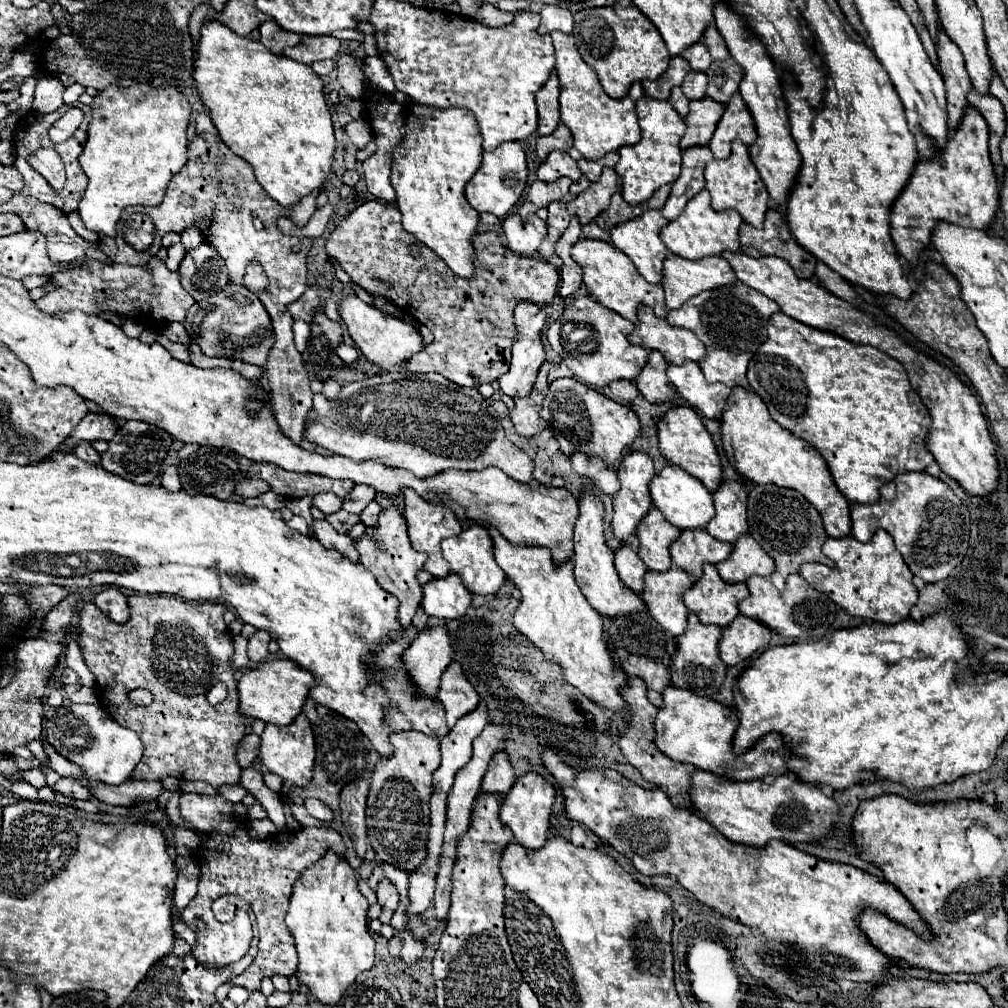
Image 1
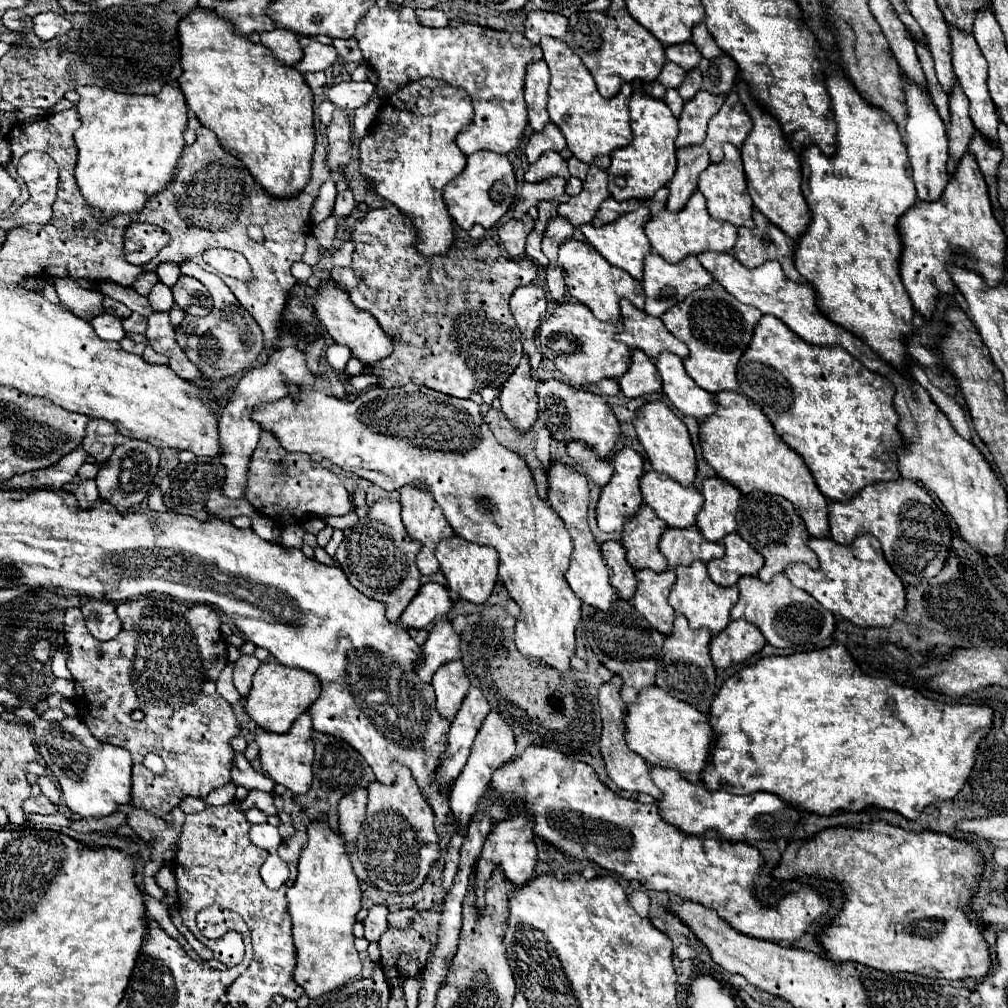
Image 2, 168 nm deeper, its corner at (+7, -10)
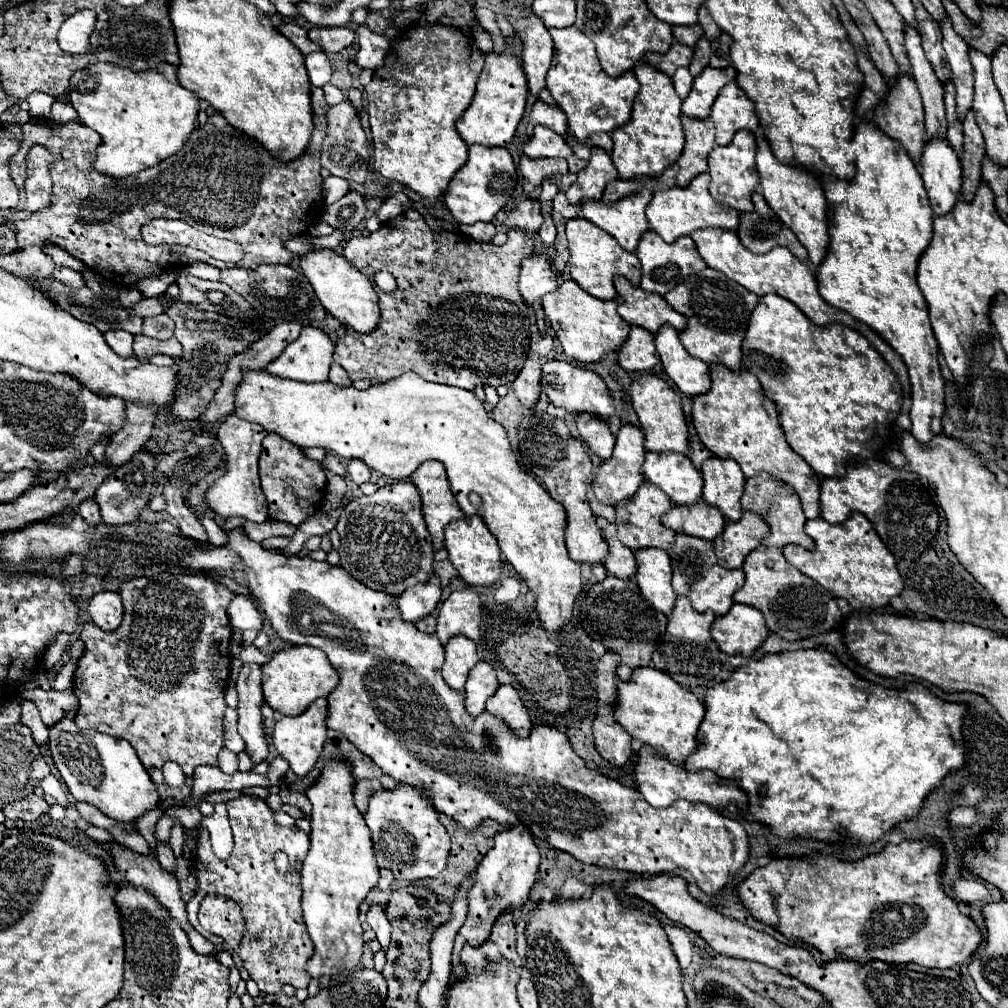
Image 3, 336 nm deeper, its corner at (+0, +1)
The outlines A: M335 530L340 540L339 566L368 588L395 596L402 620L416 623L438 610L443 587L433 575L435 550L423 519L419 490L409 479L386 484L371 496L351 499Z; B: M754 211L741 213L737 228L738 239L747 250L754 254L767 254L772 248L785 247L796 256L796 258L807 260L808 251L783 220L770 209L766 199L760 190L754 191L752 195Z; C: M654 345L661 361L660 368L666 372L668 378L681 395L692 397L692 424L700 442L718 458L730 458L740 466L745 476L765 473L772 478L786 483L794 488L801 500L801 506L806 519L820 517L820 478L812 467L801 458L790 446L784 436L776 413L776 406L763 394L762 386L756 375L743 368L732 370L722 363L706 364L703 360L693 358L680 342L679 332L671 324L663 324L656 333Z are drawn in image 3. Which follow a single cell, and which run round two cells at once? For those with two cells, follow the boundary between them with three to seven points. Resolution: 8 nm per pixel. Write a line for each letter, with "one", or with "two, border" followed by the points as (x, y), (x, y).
A: two, border (433, 575), (425, 582), (407, 587), (395, 597)
B: one
C: two, border (709, 365), (709, 387), (703, 393), (692, 397)

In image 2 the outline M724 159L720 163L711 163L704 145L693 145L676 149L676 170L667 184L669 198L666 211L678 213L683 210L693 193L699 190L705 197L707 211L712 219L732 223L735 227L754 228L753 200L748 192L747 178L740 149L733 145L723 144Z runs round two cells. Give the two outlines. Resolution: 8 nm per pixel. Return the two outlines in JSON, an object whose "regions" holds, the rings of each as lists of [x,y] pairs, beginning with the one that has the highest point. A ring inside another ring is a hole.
{"regions":[[[[723,144],[724,159],[720,163],[710,163],[698,179],[698,190],[706,200],[707,211],[712,219],[732,223],[735,227],[754,228],[753,200],[748,192],[747,178],[740,149],[733,145]]],[[[704,145],[676,149],[675,174],[666,185],[669,190],[666,211],[678,213],[683,210],[691,195],[698,191],[699,175],[710,163],[709,154]]]]}

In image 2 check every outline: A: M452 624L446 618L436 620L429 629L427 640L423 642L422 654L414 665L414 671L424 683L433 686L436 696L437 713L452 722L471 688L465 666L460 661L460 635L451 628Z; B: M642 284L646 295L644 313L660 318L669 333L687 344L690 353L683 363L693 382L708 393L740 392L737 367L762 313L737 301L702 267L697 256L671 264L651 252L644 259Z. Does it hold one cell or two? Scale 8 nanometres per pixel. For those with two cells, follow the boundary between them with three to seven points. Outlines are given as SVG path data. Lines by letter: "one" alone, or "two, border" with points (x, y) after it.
A: two, border (459, 660), (445, 662), (432, 675), (430, 683)
B: two, border (714, 281), (685, 296), (671, 306), (660, 318)

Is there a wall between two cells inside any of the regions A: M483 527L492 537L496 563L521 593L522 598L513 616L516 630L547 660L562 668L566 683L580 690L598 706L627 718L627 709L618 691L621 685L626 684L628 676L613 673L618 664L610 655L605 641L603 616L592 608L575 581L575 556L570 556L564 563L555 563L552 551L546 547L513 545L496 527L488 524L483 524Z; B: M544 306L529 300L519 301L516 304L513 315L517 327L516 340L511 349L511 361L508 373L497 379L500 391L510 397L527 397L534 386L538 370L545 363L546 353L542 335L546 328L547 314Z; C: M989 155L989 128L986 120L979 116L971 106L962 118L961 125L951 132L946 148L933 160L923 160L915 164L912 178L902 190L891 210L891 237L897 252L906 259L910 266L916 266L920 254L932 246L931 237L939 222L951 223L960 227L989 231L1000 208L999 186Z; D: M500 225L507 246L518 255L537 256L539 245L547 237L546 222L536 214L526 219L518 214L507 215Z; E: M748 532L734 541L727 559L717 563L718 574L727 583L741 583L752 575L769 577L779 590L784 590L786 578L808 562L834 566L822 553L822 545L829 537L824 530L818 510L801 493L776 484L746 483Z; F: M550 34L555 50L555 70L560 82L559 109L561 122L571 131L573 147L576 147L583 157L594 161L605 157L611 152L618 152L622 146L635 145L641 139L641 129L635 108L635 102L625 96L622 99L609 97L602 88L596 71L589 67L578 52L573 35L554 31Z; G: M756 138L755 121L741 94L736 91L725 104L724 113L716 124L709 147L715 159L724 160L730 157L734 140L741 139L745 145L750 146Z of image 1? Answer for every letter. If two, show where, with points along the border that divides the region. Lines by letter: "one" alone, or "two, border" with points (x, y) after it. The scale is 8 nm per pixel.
A: one
B: one
C: one
D: one
E: two, border (748, 531), (773, 559), (774, 567), (769, 576)
F: one
G: one

